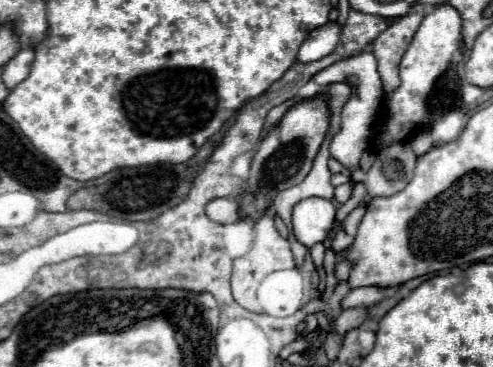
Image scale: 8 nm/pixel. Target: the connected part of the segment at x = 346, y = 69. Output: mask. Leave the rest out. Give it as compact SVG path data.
M362 51L356 57L344 59L344 63L336 63L336 67L328 67L324 71L320 71L318 75L312 77L312 81L316 81L318 85L328 85L334 81L344 81L348 83L356 93L344 105L342 110L342 119L340 131L334 135L332 143L330 143L330 153L334 159L338 159L342 165L356 169L360 155L370 147L372 141L372 133L374 133L374 125L380 117L380 109L382 109L382 101L384 101L384 91L382 91L382 81L380 75L376 71L376 59L372 59L372 51Z

